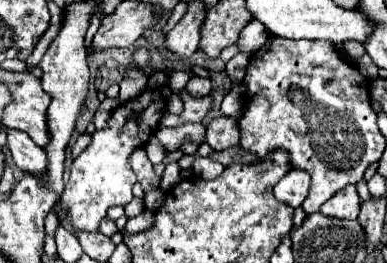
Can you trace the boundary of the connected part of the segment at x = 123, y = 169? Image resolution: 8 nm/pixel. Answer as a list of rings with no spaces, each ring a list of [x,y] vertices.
[[[145,88],[137,98],[113,108],[107,126],[97,130],[91,144],[73,160],[71,178],[61,194],[61,206],[55,210],[63,214],[63,218],[59,218],[61,226],[65,226],[69,232],[97,232],[109,206],[125,206],[133,200],[131,188],[137,182],[137,176],[133,174],[129,158],[133,150],[143,148],[149,136],[159,128],[165,108],[167,102],[163,96],[159,96],[157,88]]]

